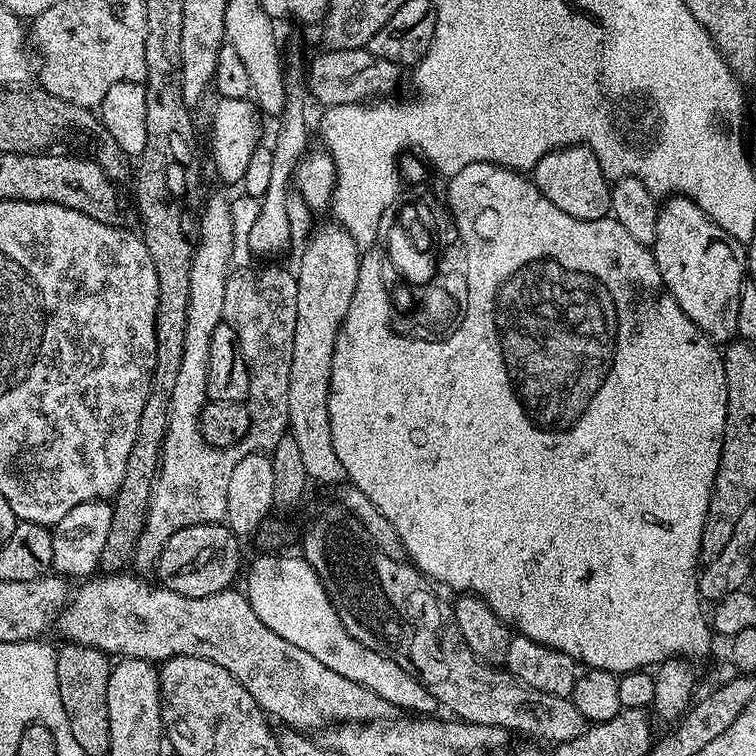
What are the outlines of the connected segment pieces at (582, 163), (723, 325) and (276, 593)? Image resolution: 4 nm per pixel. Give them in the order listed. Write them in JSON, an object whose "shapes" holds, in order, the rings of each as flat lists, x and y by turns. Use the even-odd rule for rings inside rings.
{"shapes":[[[569,144,567,148,547,152,531,169,530,179,542,194,546,194,546,198,550,198,550,202,554,202,554,206,558,206,558,210,570,214,570,218,603,220,611,213,610,181,604,175,598,158,583,144]],[[674,195,667,197,659,209,657,232,651,250,662,274,662,282,668,287,668,293,676,299,678,306,682,306,686,318,690,318,690,322,694,322,694,326,698,326,698,330,706,333,717,345,727,345,739,330,739,298,748,271,748,253,745,245,738,238,726,234,726,230,714,223,693,200]],[[260,554,248,568,248,588,246,595,254,614,278,638,286,638,286,642,294,642,306,654,314,654,322,666,330,666,334,674,342,674,350,682,358,682,358,686,366,686,366,690,374,690,378,698,386,698,393,709,405,708,408,714,432,714,437,711,436,699,396,660,386,658,374,650,370,650,362,642,358,642,342,626,332,605,332,597,326,594,318,574,299,555,280,556,282,554]]]}

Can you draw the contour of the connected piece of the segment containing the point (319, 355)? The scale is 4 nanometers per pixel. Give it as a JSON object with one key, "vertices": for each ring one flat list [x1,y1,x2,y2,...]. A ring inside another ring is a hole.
{"vertices":[[331,226,324,228,316,237,307,241,304,253,300,256,300,269,295,269,298,286,297,322,294,327,293,362,290,367,290,402,289,422,290,434,298,442,298,450,302,453,302,463,306,466,309,481,320,484,336,484,345,479,342,462,338,462,338,454,334,454,334,438,330,434,330,370,334,358,336,336,340,332,342,322,354,302,354,292,358,286,358,266,362,255,356,247,354,238,345,228]]}

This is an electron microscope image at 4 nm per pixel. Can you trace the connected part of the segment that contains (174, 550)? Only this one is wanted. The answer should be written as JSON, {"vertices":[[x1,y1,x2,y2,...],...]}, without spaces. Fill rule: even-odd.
{"vertices":[[223,523,199,524,183,527,176,534,170,534,170,542,162,546,154,572,160,575,159,583,183,597,208,597,225,591,240,568,241,541,231,528]]}

